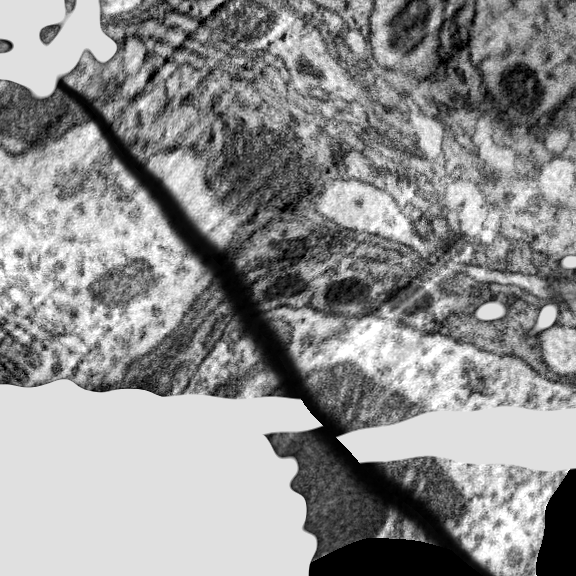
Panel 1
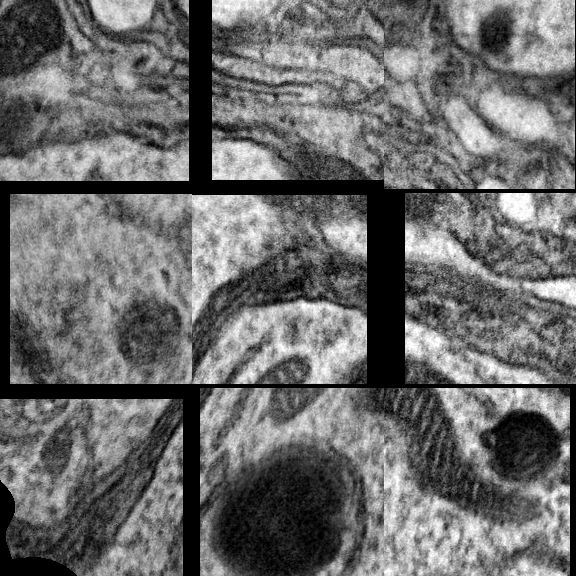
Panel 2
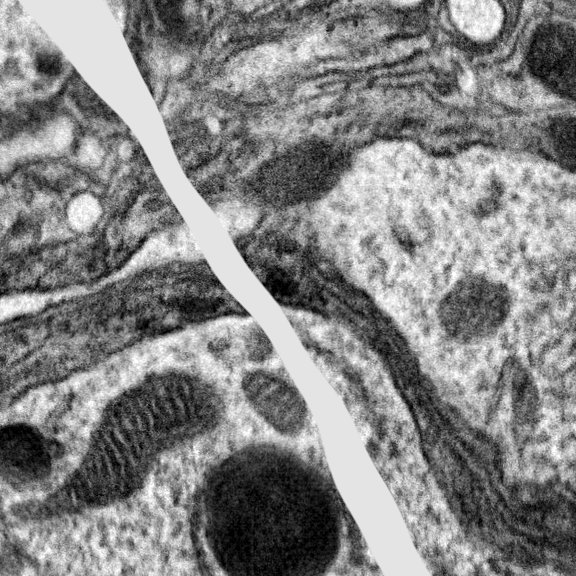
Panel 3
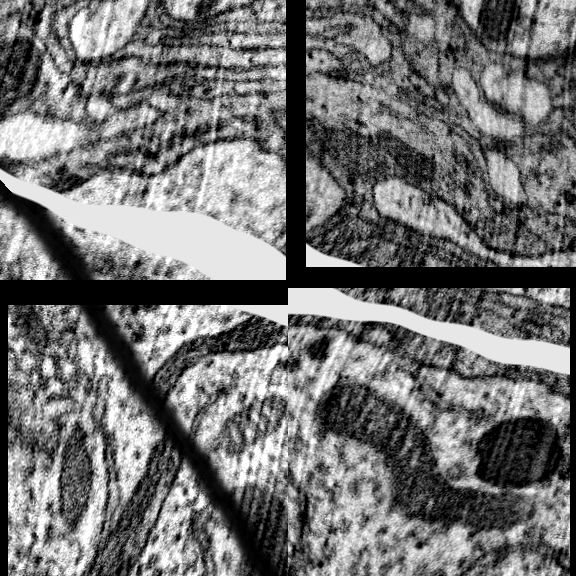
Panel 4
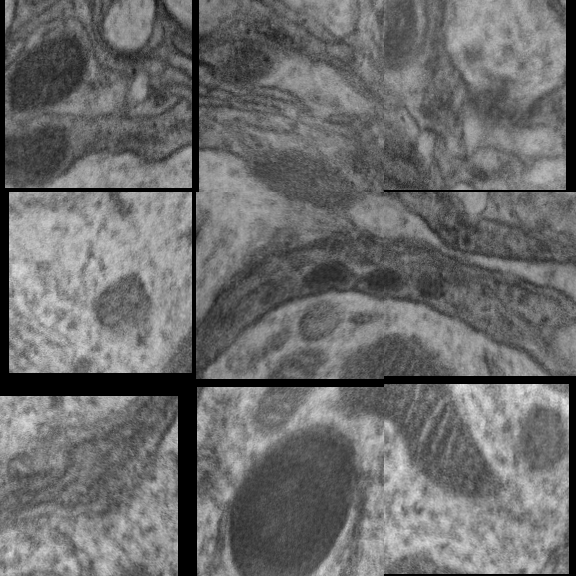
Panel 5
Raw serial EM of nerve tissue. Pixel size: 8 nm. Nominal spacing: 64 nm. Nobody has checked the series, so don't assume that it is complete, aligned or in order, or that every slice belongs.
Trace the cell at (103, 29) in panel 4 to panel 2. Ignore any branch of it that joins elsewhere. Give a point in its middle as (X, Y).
(123, 4)

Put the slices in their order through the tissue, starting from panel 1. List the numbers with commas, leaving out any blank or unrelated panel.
1, 5, 3, 2, 4

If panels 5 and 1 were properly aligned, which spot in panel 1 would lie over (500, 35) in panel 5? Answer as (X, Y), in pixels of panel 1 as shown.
(524, 24)

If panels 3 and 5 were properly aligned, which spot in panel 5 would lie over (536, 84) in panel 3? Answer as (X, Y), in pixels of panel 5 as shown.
(76, 92)

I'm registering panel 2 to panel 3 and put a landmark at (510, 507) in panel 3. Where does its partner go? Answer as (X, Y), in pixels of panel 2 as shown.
(54, 527)

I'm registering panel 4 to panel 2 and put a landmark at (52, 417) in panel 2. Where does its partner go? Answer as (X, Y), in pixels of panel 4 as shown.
(71, 387)

